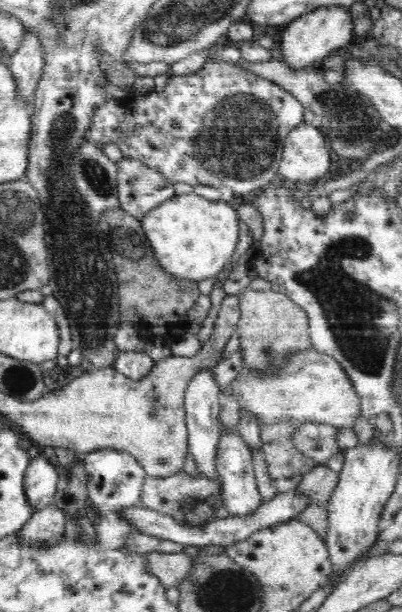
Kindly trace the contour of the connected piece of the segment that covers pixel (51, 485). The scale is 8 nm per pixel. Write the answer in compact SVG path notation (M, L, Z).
M34 458L26 469L24 488L31 507L44 509L53 505L59 481L56 467L46 458Z

